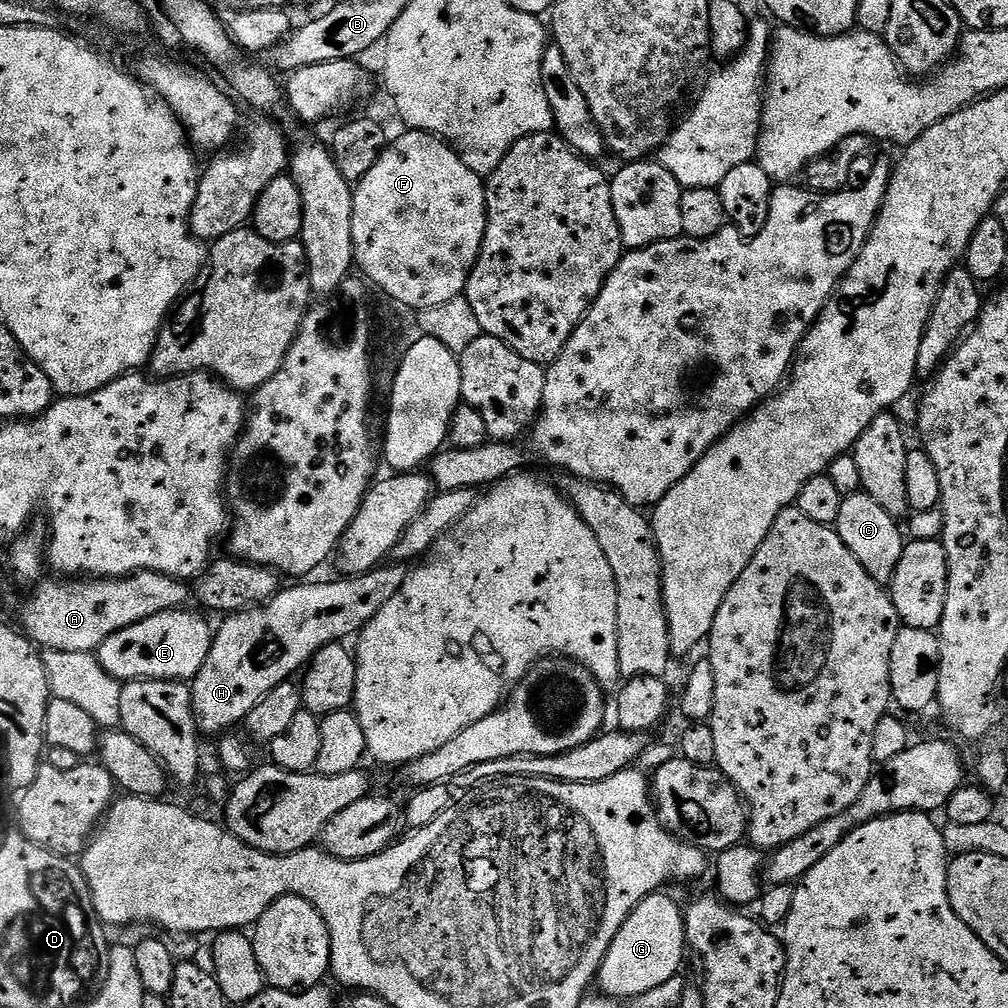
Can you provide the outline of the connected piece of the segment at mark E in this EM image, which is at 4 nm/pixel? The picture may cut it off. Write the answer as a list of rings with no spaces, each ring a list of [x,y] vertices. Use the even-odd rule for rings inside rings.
[[[177,610],[154,614],[154,618],[146,618],[134,626],[122,629],[118,634],[110,634],[106,642],[98,649],[100,665],[116,680],[179,680],[191,682],[202,670],[202,662],[206,662],[206,654],[210,654],[210,646],[214,632],[200,616],[195,616],[192,610]]]

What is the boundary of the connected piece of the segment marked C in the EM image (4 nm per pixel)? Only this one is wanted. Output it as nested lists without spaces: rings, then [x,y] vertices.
[[[864,491],[855,492],[853,496],[845,496],[840,501],[838,518],[835,522],[836,533],[838,538],[858,558],[862,570],[870,578],[876,580],[877,584],[884,586],[891,581],[894,570],[898,566],[898,558],[902,558],[902,550],[906,543],[905,533],[896,525],[897,520],[891,513],[882,510],[878,502],[864,493]]]

